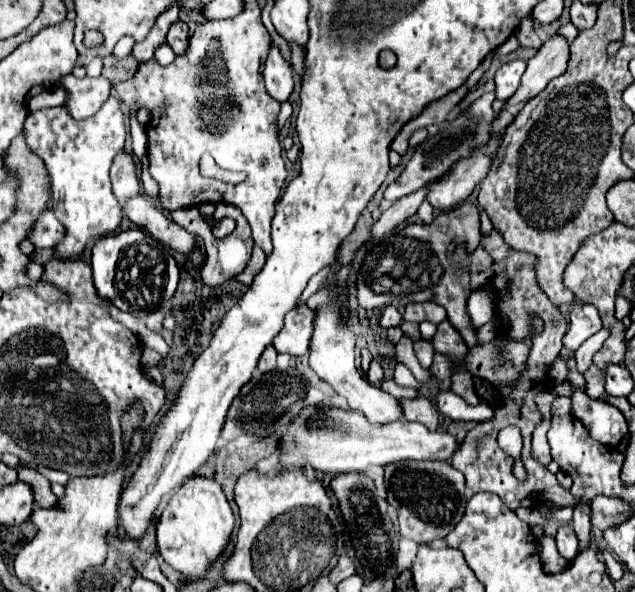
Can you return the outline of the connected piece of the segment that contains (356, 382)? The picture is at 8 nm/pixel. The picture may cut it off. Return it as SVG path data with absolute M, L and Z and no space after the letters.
M328 298L326 304L320 304L316 308L316 322L310 338L310 368L326 380L340 396L346 398L350 408L362 410L370 422L392 422L402 420L402 410L398 406L398 400L390 394L382 392L380 388L372 386L356 368L354 364L354 332L350 326L340 326L336 322L336 306L332 306L332 298Z

